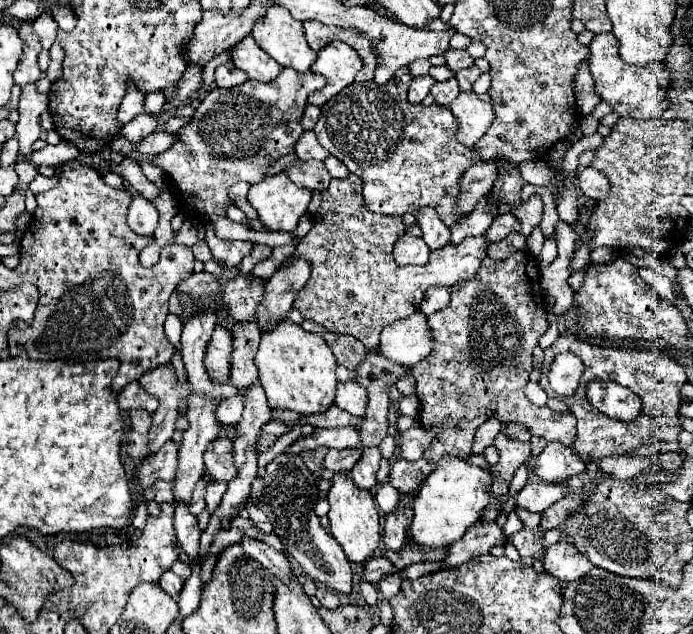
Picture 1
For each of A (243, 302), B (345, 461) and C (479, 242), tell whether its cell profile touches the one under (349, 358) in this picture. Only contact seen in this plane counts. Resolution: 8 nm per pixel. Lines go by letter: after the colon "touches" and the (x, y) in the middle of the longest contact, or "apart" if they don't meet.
A: apart
B: apart
C: touches (338, 332)

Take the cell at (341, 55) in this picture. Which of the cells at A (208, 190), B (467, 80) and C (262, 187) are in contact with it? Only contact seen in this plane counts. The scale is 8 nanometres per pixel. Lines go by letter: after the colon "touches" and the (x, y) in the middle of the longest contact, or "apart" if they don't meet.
A: touches (319, 89)
B: apart
C: apart

